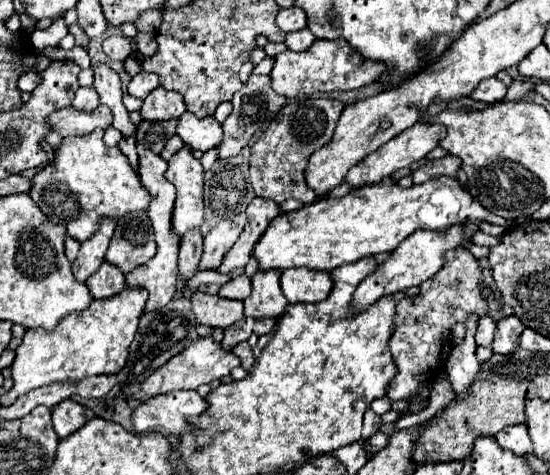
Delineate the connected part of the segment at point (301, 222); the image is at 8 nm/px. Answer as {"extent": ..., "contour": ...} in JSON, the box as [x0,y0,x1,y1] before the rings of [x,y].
{"extent":[252,176,512,272],"contour":[[[442,176],[410,188],[400,188],[398,184],[372,184],[356,188],[342,198],[322,198],[294,212],[276,216],[260,236],[252,256],[264,272],[298,266],[330,272],[342,264],[356,262],[366,254],[390,252],[418,228],[446,230],[456,222],[474,220],[486,220],[506,228],[512,226],[510,220],[494,216],[480,206],[480,202],[474,200],[454,178]]]}

